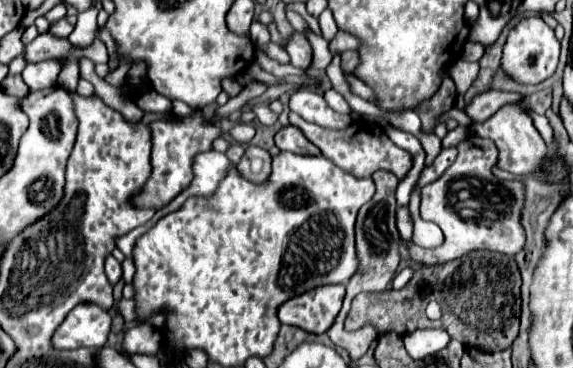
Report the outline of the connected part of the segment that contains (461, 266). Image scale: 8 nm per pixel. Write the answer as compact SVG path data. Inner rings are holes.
M473 251L451 263L417 267L413 279L399 291L389 289L383 293L359 293L353 299L345 327L353 331L365 323L373 323L381 335L387 331L399 331L399 335L407 335L415 329L439 325L463 345L477 347L481 351L503 351L511 347L519 335L519 317L521 275L515 259L501 253ZM431 299L437 299L443 307L441 321L431 321L425 315L425 307Z

